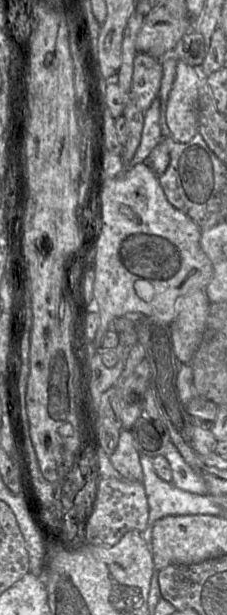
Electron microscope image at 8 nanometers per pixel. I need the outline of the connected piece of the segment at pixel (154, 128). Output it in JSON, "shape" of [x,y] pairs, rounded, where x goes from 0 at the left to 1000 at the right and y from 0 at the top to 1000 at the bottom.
{"shape":[[[678,163],[639,180],[617,180],[590,169],[564,169],[537,185],[568,218],[533,250],[551,273],[634,263],[670,244],[714,229],[709,163]]]}

